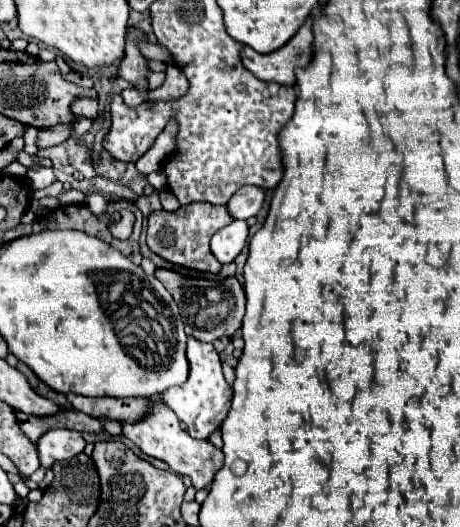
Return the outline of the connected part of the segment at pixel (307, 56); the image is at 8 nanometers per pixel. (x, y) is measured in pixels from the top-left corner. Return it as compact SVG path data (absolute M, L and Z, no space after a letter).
M311 17L305 25L297 31L297 35L279 51L269 55L259 55L251 47L241 49L243 67L247 67L255 77L263 81L275 81L281 85L295 85L295 69L309 65L311 61L311 45L313 45L313 31L311 31Z

